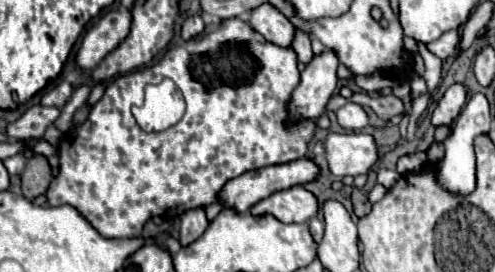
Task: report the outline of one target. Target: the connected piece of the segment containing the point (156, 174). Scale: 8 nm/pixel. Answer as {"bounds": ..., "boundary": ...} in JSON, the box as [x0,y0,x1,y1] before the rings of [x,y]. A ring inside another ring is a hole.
{"bounds":[47,17,317,239],"boundary":[[[237,17],[209,25],[201,35],[171,47],[155,65],[121,75],[105,87],[103,97],[91,107],[87,121],[69,133],[71,143],[59,143],[59,175],[53,179],[47,191],[49,205],[75,207],[103,237],[135,239],[141,235],[145,221],[151,217],[179,217],[189,209],[211,205],[219,199],[221,189],[229,179],[267,165],[289,163],[293,159],[305,157],[307,145],[313,139],[317,125],[313,119],[289,123],[287,111],[291,93],[299,85],[299,77],[295,51],[269,43],[247,21]],[[227,45],[239,51],[239,55],[227,55]],[[223,59],[233,59],[231,71],[239,73],[237,85],[217,79],[219,75],[225,75],[221,65],[217,65],[217,61]],[[163,79],[171,79],[183,93],[187,109],[183,119],[173,127],[157,133],[145,133],[137,125],[131,107],[141,103],[145,85],[161,83]]]}

